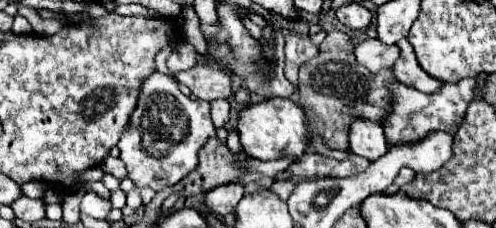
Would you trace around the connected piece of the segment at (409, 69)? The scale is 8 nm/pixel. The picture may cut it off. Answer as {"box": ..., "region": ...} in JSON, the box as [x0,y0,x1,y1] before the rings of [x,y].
{"box":[393,38,441,94],"region":[[[403,38],[401,42],[397,42],[399,50],[401,50],[401,58],[395,62],[393,66],[393,74],[395,78],[405,84],[405,86],[411,86],[415,90],[421,90],[425,94],[431,94],[431,92],[437,92],[441,90],[441,82],[437,82],[437,78],[429,78],[429,74],[425,74],[425,70],[421,70],[417,58],[415,58],[415,52],[409,44],[407,38]]]}

